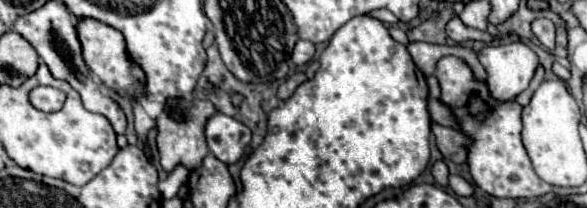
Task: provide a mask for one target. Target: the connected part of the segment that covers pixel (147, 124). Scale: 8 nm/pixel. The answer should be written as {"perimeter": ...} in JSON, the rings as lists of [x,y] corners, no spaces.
{"perimeter":[[[132,101],[132,107],[134,107],[134,125],[136,125],[136,131],[138,131],[138,137],[140,137],[142,143],[148,147],[148,141],[146,141],[148,137],[146,137],[146,133],[156,127],[156,122],[146,115],[146,111],[142,109],[142,103]]]}

